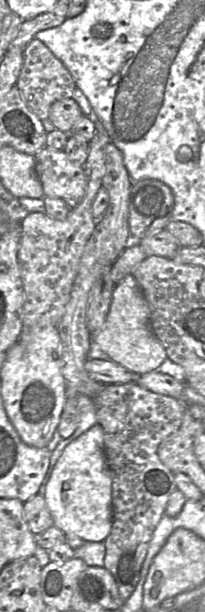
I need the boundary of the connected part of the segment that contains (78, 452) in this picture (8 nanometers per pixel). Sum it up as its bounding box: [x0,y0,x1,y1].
[44,424,112,542]

